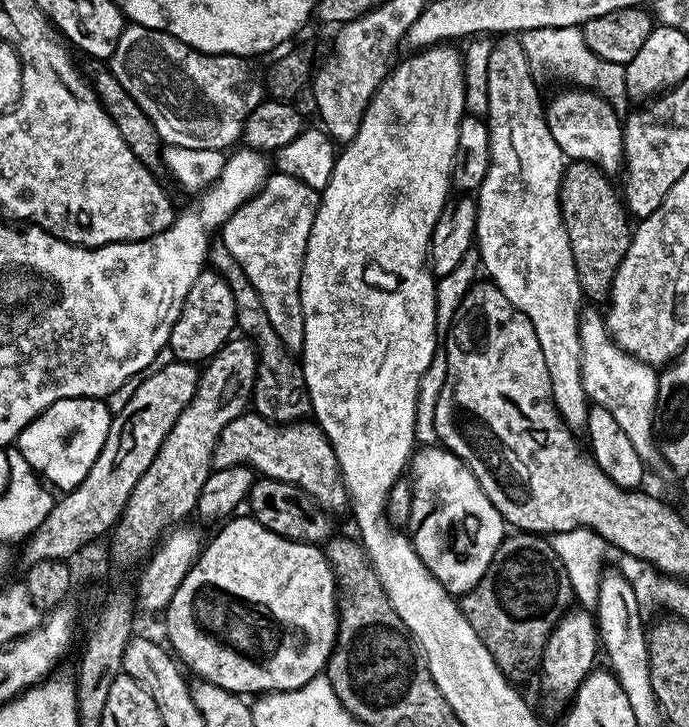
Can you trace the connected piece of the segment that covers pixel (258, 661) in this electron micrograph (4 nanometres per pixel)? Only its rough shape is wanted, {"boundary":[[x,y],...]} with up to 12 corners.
{"boundary":[[229,519],[162,616],[193,677],[298,690],[336,645],[323,547]]}

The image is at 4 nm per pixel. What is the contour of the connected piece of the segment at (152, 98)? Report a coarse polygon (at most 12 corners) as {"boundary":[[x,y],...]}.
{"boundary":[[129,23],[110,67],[165,145],[228,150],[266,99],[242,56]]}

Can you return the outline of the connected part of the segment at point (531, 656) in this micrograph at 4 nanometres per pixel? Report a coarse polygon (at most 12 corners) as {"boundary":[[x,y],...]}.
{"boundary":[[505,535],[458,603],[494,662],[539,661],[573,607],[543,535]]}

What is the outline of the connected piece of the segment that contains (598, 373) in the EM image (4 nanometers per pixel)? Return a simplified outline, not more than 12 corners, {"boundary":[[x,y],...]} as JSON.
{"boundary":[[580,314],[582,386],[646,462],[658,456],[658,372]]}

